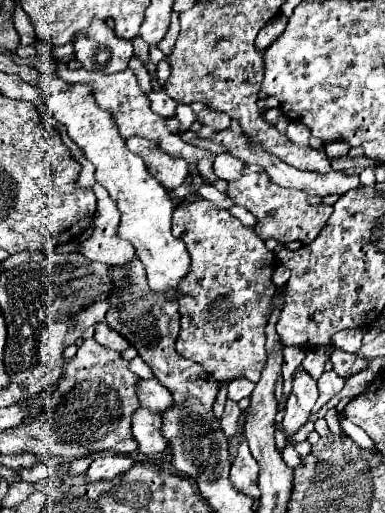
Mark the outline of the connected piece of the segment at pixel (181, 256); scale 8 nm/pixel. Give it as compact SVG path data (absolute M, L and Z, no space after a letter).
M36 41L36 49L38 63L34 69L40 73L40 79L32 85L42 91L52 115L66 127L70 139L84 151L86 159L94 163L96 181L106 187L110 197L116 201L122 213L118 237L128 239L134 245L138 259L146 269L148 285L154 291L176 293L178 283L190 269L190 255L184 241L172 235L174 203L170 201L166 189L158 185L154 177L150 177L142 157L128 151L126 139L120 137L118 127L114 125L114 117L110 117L110 113L100 109L94 101L94 89L90 85L72 85L62 81L58 77L58 59L54 55L54 47L50 47L46 41Z

